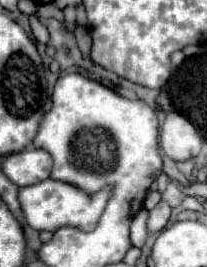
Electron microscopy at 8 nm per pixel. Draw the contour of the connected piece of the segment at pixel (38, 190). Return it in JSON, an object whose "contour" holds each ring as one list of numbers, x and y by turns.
{"contour":[[48,178,44,182,20,188,18,200,22,204,22,212,24,212,24,218,26,218,30,228,56,232,62,226,72,226,72,228,78,228,78,230,94,230,98,218,104,212,106,202,110,200,110,196,112,196,112,186,106,186,104,190,88,194,74,184]]}

